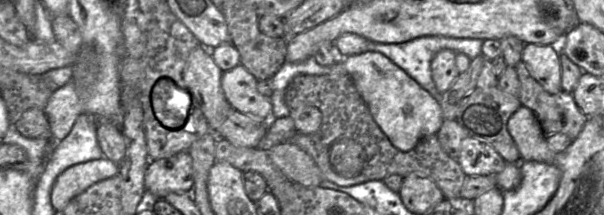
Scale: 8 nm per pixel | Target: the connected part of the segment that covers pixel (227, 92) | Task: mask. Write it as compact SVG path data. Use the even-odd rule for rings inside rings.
M242 64L223 71L221 89L230 106L238 112L268 122L272 117L270 98L257 90L258 80Z

